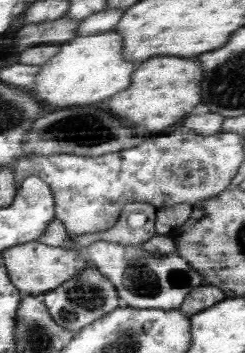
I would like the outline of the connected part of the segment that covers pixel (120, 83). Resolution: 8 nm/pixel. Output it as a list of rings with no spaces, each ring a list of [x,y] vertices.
[[[114,29],[91,36],[75,36],[62,43],[59,52],[40,67],[35,79],[37,86],[30,92],[46,105],[48,111],[97,104],[129,88],[131,72],[135,72],[133,66],[137,68],[139,64],[125,60],[130,59],[124,53],[123,36]]]

